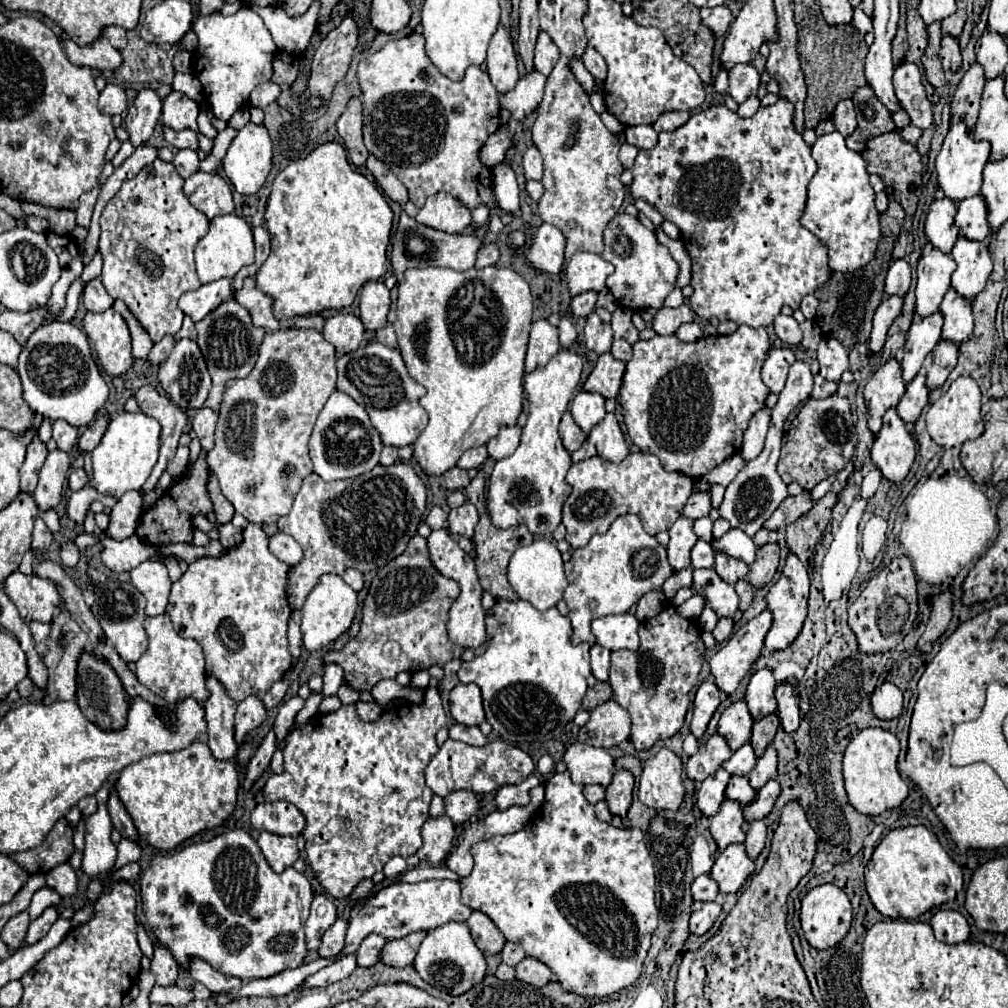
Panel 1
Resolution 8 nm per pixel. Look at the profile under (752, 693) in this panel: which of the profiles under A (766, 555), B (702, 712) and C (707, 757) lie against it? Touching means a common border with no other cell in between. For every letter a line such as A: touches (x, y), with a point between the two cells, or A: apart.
A: apart
B: apart
C: apart

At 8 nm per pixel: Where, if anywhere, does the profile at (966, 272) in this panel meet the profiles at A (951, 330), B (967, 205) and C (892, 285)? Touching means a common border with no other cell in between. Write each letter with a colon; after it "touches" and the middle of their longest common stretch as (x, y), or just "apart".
A: touches (960, 294)
B: touches (972, 238)
C: apart

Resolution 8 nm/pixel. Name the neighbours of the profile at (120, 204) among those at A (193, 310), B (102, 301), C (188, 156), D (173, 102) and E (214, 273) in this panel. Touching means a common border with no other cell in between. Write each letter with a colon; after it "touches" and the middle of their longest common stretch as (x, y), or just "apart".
A: touches (181, 295)
B: touches (105, 289)
C: touches (177, 171)
D: apart
E: touches (194, 252)

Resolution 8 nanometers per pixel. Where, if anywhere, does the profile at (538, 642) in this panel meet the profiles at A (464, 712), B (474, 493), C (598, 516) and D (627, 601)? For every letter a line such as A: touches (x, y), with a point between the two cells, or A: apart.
A: touches (480, 693)
B: touches (507, 599)
C: apart
D: touches (572, 634)

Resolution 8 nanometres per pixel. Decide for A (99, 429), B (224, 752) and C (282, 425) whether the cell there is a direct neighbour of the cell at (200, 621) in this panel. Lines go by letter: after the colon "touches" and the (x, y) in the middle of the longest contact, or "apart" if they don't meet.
A: apart
B: touches (223, 686)
C: touches (255, 522)

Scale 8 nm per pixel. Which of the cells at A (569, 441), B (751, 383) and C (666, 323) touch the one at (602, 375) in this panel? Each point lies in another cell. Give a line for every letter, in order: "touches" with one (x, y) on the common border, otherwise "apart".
A: apart
B: touches (622, 380)
C: apart

